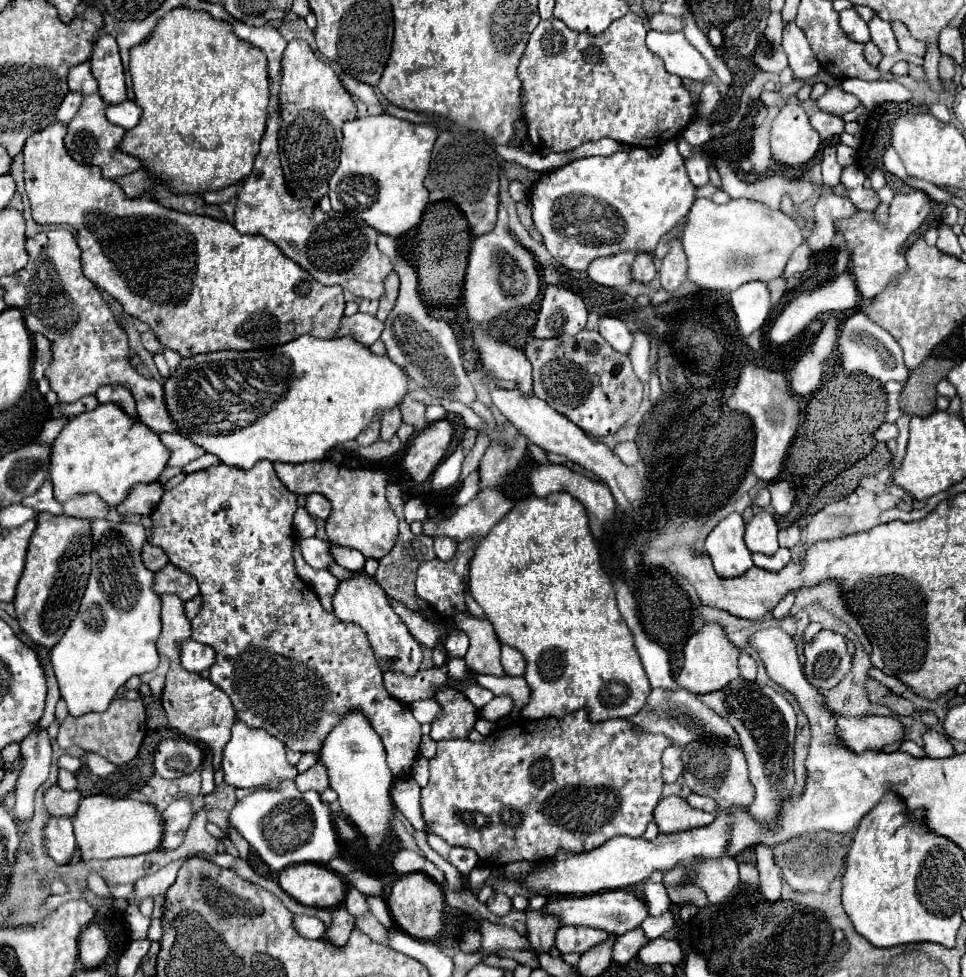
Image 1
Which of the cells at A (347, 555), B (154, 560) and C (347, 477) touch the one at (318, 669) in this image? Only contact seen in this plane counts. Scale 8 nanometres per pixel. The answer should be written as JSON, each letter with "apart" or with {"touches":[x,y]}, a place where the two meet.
{"A":"apart","B":{"touches":[160,549]},"C":{"touches":[281,480]}}

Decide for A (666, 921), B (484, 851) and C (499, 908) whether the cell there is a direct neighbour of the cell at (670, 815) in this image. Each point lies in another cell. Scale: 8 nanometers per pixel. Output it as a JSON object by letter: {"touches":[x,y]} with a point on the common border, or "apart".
{"A":"apart","B":{"touches":[655,807]},"C":"apart"}

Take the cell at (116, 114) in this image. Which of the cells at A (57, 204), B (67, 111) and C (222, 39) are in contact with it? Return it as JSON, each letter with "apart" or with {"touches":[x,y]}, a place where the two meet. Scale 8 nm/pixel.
{"A":"apart","B":"apart","C":{"touches":[139,119]}}

